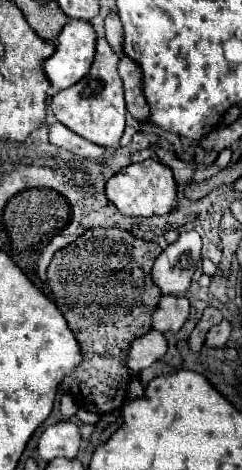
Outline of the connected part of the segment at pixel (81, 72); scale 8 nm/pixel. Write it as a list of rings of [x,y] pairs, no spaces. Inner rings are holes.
[[[69,21],[59,37],[51,57],[43,61],[43,71],[49,83],[61,91],[83,79],[95,55],[95,31],[87,21]]]

